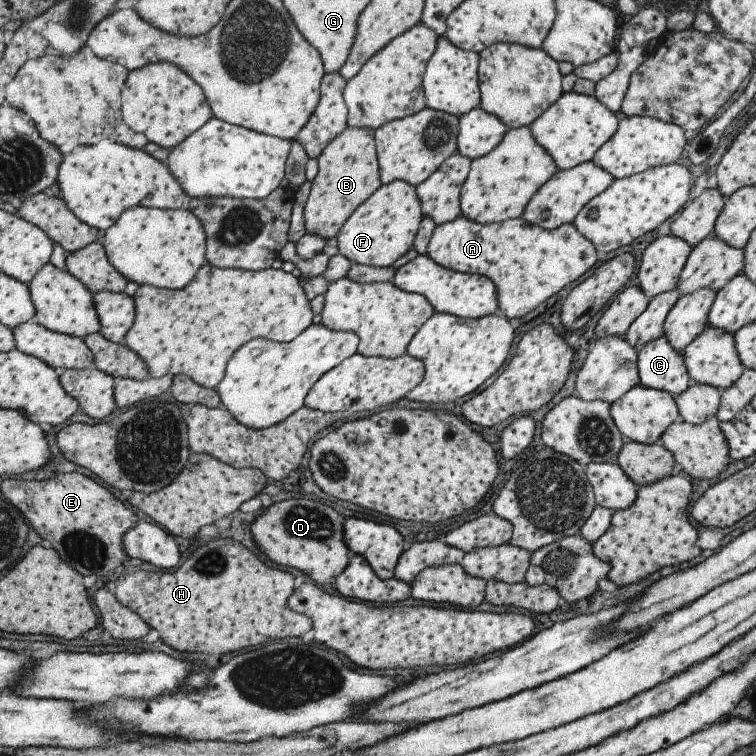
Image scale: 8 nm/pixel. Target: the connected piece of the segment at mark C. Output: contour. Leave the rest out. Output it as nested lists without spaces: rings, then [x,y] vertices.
[[[664,335],[646,343],[639,350],[637,365],[640,385],[669,392],[674,397],[682,394],[693,382],[687,371],[682,352],[677,351]]]

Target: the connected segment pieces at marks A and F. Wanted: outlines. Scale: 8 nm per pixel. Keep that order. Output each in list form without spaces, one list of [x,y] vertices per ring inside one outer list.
[[[460,216],[436,225],[426,254],[452,271],[488,277],[496,287],[498,312],[511,320],[532,314],[544,300],[576,282],[598,262],[596,252],[574,223],[548,230],[528,224],[522,217],[483,225]]]
[[[402,179],[381,184],[378,190],[350,215],[337,234],[339,253],[352,263],[392,267],[392,264],[413,246],[423,217],[415,186]]]

